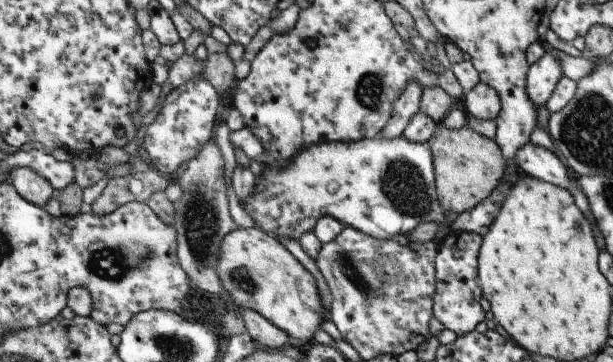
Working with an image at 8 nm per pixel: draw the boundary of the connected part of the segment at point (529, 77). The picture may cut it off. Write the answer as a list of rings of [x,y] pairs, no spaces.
[[[546,50],[537,62],[528,66],[524,91],[535,108],[547,102],[561,75],[563,74],[554,53]]]

